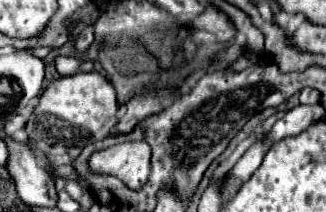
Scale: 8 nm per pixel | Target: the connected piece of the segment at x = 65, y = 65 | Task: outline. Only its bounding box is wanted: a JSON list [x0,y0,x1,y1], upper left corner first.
[55,52,80,76]

